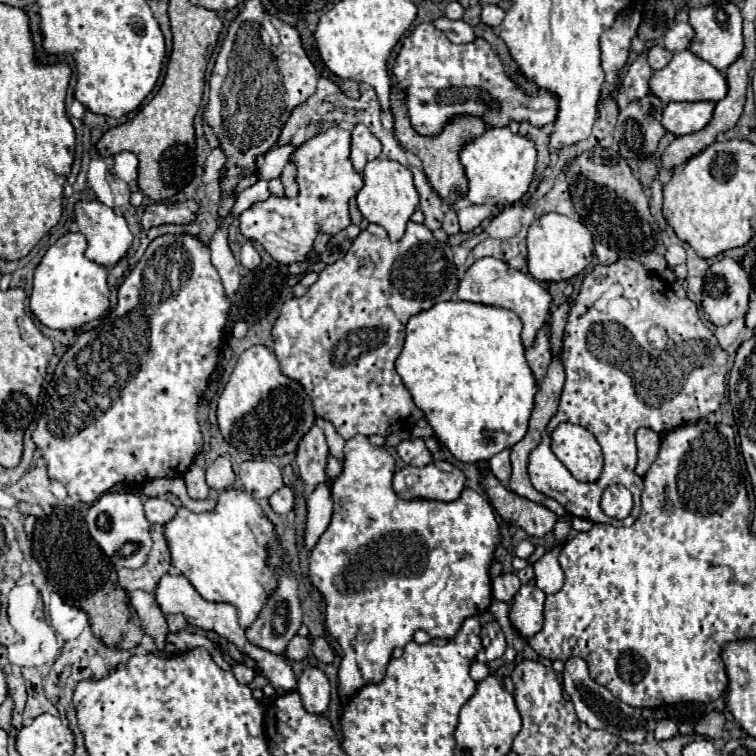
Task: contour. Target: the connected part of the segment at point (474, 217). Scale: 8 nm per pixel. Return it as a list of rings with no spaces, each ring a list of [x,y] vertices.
[[[472,206],[472,208],[462,208],[456,212],[460,220],[460,230],[462,232],[472,232],[484,218],[492,214],[490,206]]]

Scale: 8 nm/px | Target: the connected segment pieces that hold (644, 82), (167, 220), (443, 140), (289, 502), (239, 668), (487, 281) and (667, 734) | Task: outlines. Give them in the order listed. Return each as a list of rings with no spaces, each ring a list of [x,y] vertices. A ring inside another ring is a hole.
[[[642,52],[630,66],[626,76],[622,78],[622,86],[626,92],[626,98],[630,102],[642,100],[648,94],[648,78],[652,74],[652,68],[646,62],[646,52]]]
[[[194,200],[174,202],[174,204],[148,204],[142,214],[142,228],[148,230],[150,226],[160,224],[186,224],[194,220],[198,204]]]
[[[394,88],[392,90],[392,96],[390,96],[390,110],[392,110],[392,116],[394,116],[394,134],[398,138],[398,142],[402,144],[402,148],[410,150],[412,154],[416,154],[420,160],[422,160],[422,168],[424,168],[424,174],[428,176],[432,188],[438,192],[438,196],[442,200],[446,200],[448,204],[454,204],[460,196],[464,196],[468,192],[468,182],[464,178],[464,168],[460,164],[460,150],[476,140],[480,134],[484,134],[486,126],[480,118],[472,118],[472,116],[460,116],[460,118],[454,118],[450,120],[444,130],[438,134],[438,136],[420,136],[416,134],[416,130],[410,126],[410,120],[408,120],[408,110],[406,110],[406,100],[404,100],[404,92]]]
[[[282,486],[280,490],[276,490],[272,496],[270,496],[270,506],[274,508],[274,512],[278,514],[286,514],[292,510],[294,506],[294,494],[288,486]]]
[[[240,662],[232,664],[232,672],[236,674],[236,680],[238,682],[244,682],[244,684],[250,684],[250,680],[254,678],[254,670],[248,668],[246,664],[240,664]]]
[[[486,256],[476,260],[464,274],[458,286],[458,298],[468,300],[468,302],[482,302],[490,306],[502,306],[512,312],[516,312],[524,324],[524,346],[532,348],[538,330],[546,324],[550,308],[552,308],[552,296],[546,288],[540,286],[530,274],[524,274],[520,270],[510,268],[506,262]]]
[[[660,720],[660,722],[656,724],[654,736],[656,736],[656,740],[670,740],[670,738],[676,738],[676,736],[680,736],[678,724],[672,722],[672,720]]]

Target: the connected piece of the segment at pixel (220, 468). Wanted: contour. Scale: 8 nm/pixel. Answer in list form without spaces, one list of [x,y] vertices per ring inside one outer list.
[[[220,456],[206,468],[206,484],[218,492],[228,490],[234,484],[234,470],[230,458]]]

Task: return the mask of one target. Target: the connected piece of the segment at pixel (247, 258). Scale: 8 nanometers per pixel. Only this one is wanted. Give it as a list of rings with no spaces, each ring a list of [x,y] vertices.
[[[246,242],[246,244],[242,246],[242,250],[240,250],[240,262],[242,262],[242,266],[248,268],[248,270],[254,270],[254,268],[260,264],[260,254],[258,254],[258,250],[254,248],[252,242]]]

